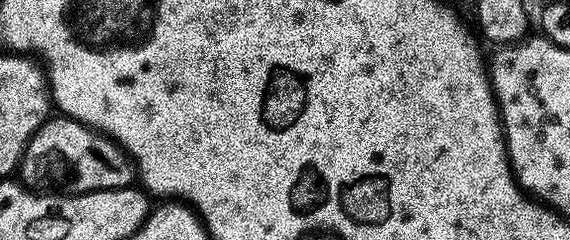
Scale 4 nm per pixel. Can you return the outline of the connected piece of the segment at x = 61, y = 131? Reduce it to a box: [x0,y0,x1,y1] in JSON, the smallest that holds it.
[18,114,134,196]

